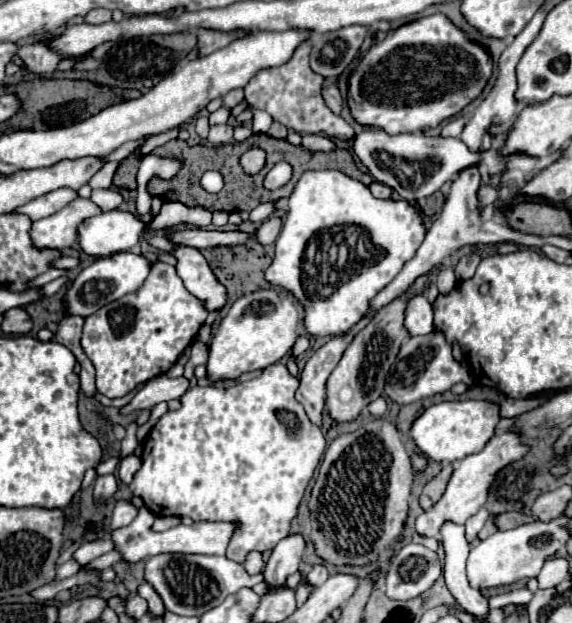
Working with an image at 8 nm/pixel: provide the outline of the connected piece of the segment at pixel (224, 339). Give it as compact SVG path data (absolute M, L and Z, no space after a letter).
M263 288L241 296L221 320L209 348L207 360L207 376L211 380L221 378L237 378L243 372L263 370L287 354L295 346L299 338L299 324L301 312L291 296L283 294L281 290Z

